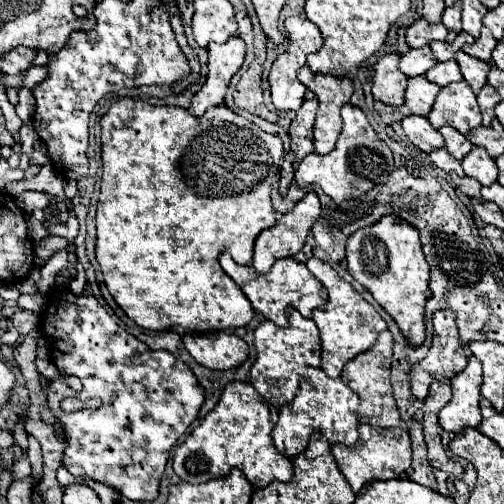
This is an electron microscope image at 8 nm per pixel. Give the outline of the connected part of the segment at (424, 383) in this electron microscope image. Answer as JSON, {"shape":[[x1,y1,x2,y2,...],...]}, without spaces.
{"shape":[[444,309,444,311,436,311,434,317,434,337,432,337,432,347,428,351,428,355,416,363,410,371,410,383,412,383,412,393,418,397,418,399,424,399,428,395,428,385,432,381,448,381,452,379,456,373,460,373,466,363,468,363,468,357,466,357,466,351,460,343,460,335,458,335,458,327,456,327,456,315,450,311,450,309]]}

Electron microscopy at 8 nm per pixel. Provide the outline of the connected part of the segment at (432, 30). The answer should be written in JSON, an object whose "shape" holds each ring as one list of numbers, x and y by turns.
{"shape":[[416,19,408,29,406,29,406,43,410,47,424,47,430,41,446,41,446,27,442,23,428,23,426,19]]}

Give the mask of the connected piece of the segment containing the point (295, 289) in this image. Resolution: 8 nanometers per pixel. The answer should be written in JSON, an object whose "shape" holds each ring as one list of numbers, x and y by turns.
{"shape":[[228,253,220,255,220,265,226,271,226,275,232,277,234,283,250,299,254,311,258,315,262,315,264,319,276,323,278,327,286,327,286,307,294,307,304,317,310,317,312,311,322,307,326,303,326,299,328,299,326,287,314,275,310,275,310,271,308,271,308,267,304,263,300,263,300,261,292,259,292,257,276,261,266,275,260,275,252,265,234,263,234,259]]}

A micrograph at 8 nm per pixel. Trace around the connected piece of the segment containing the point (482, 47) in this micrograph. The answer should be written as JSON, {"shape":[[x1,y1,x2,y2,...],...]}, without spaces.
{"shape":[[484,27,484,29,482,29,482,35,480,35,472,45,464,45,462,51,468,53,468,55,472,55,472,57,476,57,476,59,480,59,480,61,492,63,490,53,492,53,494,47,496,47,496,39,494,39,492,33]]}

